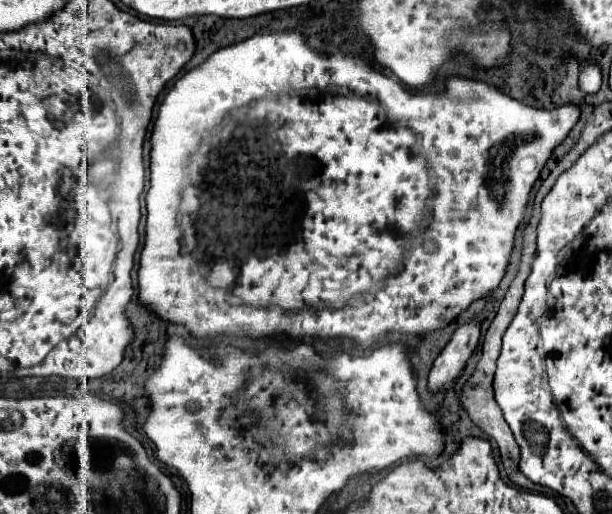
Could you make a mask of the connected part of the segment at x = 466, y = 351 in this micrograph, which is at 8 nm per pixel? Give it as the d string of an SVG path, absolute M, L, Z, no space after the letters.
M470 320L462 324L446 344L446 348L436 358L430 376L428 376L428 388L430 392L442 390L448 382L452 382L464 368L466 360L472 356L472 350L476 348L480 340L480 320Z

